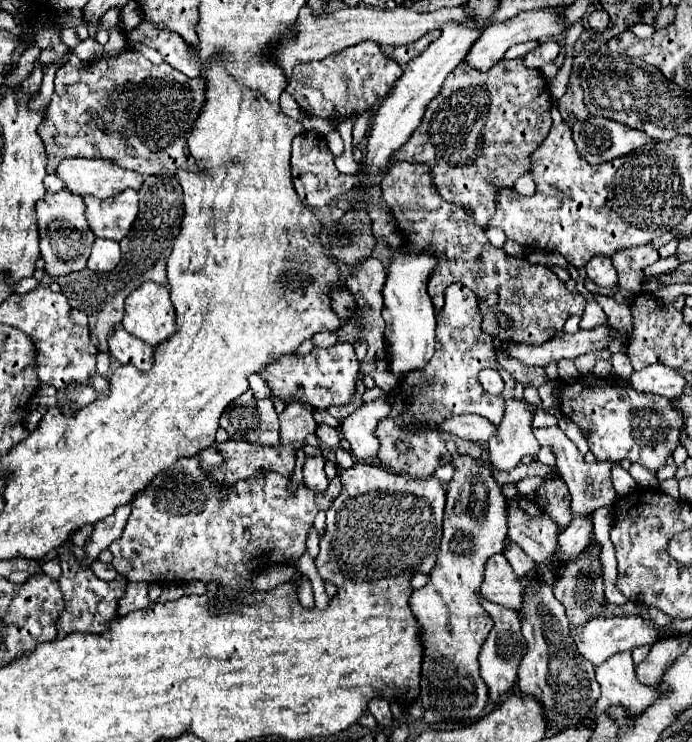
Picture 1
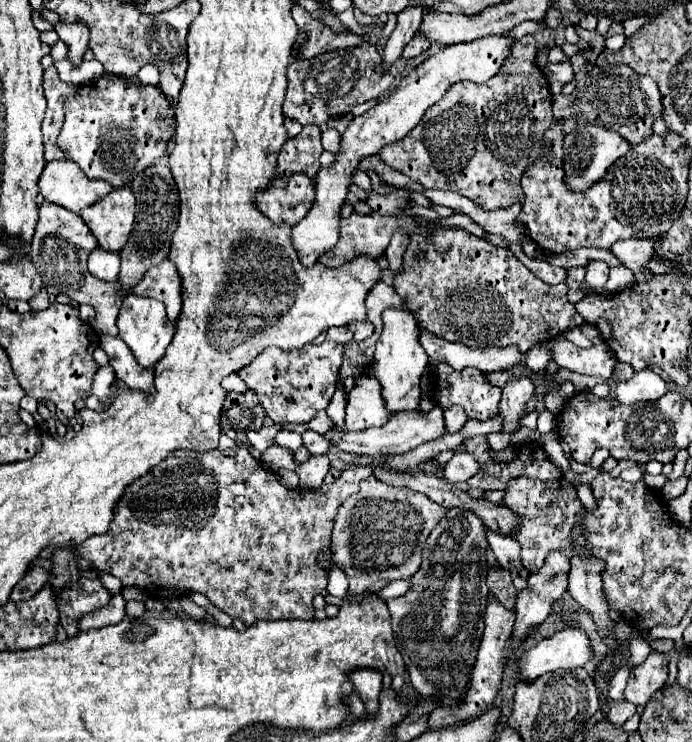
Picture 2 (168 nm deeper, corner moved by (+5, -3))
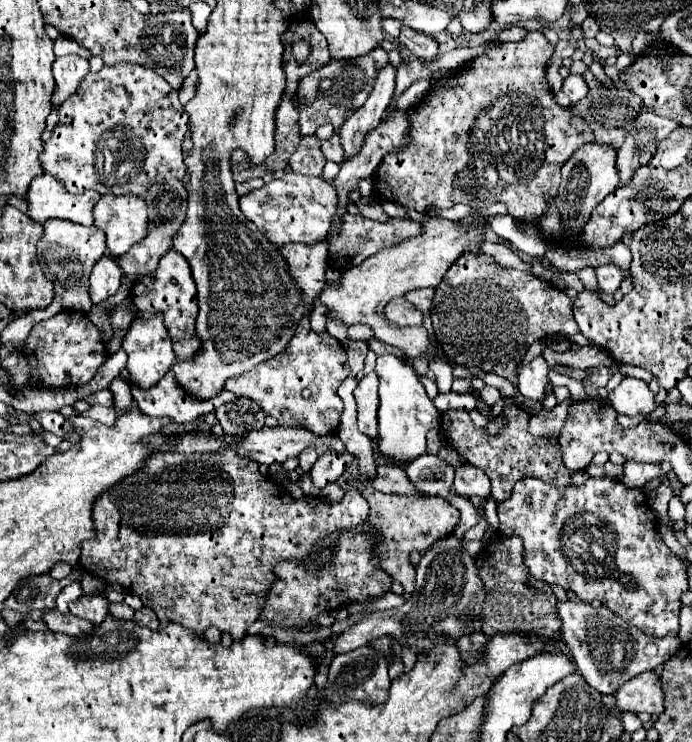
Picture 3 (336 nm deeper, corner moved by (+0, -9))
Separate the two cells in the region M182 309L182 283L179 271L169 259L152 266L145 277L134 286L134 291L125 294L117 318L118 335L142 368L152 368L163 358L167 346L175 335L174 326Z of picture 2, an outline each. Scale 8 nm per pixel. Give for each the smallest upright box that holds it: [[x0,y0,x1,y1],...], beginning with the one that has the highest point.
[[131,259,182,323],[117,293,176,368]]

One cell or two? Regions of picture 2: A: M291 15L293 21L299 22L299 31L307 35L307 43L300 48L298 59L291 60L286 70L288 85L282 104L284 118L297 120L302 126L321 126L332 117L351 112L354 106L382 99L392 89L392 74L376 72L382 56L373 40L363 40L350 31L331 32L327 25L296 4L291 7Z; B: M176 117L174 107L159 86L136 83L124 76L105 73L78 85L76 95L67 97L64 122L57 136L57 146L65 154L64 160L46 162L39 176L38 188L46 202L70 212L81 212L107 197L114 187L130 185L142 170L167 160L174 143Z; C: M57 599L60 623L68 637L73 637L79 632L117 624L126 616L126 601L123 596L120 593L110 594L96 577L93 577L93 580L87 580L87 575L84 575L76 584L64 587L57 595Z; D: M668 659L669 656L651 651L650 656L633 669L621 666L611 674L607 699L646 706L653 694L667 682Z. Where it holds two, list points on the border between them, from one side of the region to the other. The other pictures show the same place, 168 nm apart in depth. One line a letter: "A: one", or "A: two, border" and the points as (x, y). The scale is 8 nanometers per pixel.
A: two, border (363, 40), (352, 47), (324, 51), (309, 58), (298, 58)
B: two, border (66, 159), (70, 159), (89, 178), (104, 179), (113, 187)
C: two, border (111, 594), (108, 601), (102, 607), (86, 613), (78, 621), (77, 627), (80, 631)
D: two, border (631, 669), (622, 692), (625, 700)

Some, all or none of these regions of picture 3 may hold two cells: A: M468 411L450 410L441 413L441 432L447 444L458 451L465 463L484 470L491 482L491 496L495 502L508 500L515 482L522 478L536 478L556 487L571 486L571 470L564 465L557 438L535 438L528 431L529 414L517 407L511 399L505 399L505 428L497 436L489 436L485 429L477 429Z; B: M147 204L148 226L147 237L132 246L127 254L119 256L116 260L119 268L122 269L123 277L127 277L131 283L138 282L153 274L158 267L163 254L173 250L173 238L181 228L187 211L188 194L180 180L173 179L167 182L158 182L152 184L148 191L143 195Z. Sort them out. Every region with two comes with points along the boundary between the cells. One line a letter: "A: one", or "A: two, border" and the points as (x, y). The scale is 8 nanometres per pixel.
A: one
B: one

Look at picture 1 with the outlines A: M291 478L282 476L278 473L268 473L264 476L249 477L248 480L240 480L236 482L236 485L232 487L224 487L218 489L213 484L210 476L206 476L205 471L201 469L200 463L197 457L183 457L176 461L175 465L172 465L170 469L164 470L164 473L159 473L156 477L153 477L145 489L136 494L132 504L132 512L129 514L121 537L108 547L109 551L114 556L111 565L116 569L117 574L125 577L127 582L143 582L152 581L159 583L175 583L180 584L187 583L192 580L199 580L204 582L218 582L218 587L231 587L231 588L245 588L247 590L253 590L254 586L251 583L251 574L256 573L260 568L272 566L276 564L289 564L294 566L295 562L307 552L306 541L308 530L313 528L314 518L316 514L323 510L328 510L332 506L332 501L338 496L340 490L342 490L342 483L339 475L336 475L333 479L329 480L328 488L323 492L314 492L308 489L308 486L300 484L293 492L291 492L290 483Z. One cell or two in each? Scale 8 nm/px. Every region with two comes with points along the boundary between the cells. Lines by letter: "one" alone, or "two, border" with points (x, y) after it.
A: one

